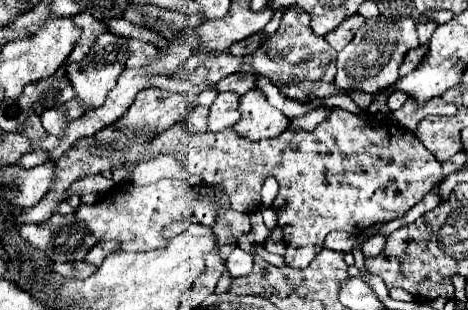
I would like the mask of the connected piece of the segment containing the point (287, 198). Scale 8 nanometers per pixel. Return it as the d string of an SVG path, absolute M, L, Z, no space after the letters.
M334 108L330 118L318 124L312 132L296 128L286 130L282 136L272 140L250 142L244 136L238 136L232 128L200 134L190 132L186 122L178 122L170 130L158 132L150 144L142 144L142 140L134 140L130 132L118 132L118 128L110 124L110 128L104 128L98 136L78 140L62 160L54 160L54 166L58 168L54 186L50 186L50 192L36 206L28 208L16 224L46 222L64 200L64 190L86 174L102 174L124 164L140 164L166 154L174 156L190 174L204 178L204 182L220 184L230 196L230 208L246 214L252 214L258 208L264 180L268 176L276 178L280 190L272 210L278 216L278 226L282 228L286 244L284 262L290 268L302 270L324 248L324 238L332 230L358 236L368 226L400 218L444 178L440 162L434 160L418 140L414 140L414 134L408 134L408 146L382 148L390 146L390 138L388 144L382 144L384 138L379 138L379 131L388 129L392 135L400 132L400 128L392 127L395 126L374 119L367 123L356 114Z

